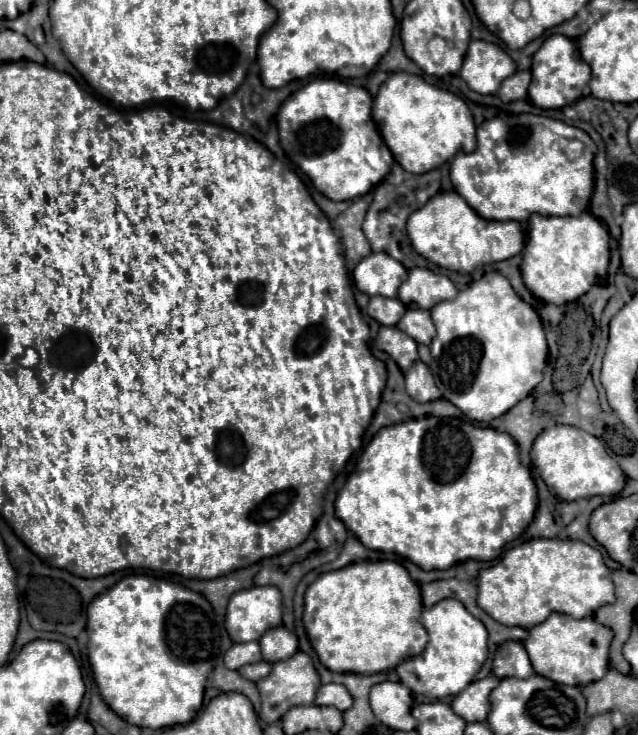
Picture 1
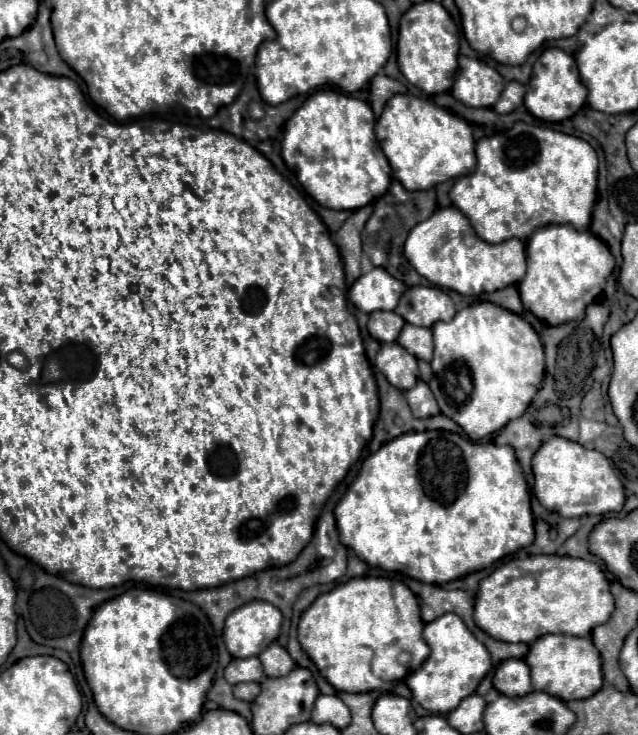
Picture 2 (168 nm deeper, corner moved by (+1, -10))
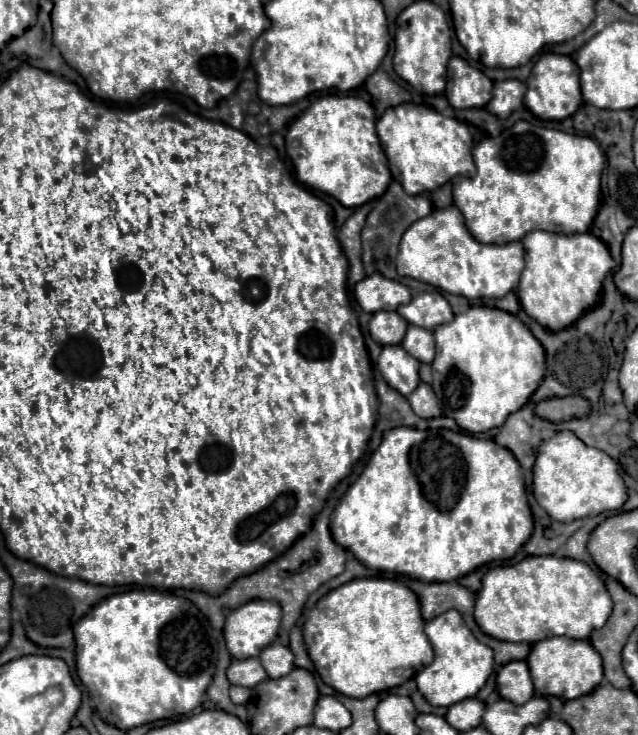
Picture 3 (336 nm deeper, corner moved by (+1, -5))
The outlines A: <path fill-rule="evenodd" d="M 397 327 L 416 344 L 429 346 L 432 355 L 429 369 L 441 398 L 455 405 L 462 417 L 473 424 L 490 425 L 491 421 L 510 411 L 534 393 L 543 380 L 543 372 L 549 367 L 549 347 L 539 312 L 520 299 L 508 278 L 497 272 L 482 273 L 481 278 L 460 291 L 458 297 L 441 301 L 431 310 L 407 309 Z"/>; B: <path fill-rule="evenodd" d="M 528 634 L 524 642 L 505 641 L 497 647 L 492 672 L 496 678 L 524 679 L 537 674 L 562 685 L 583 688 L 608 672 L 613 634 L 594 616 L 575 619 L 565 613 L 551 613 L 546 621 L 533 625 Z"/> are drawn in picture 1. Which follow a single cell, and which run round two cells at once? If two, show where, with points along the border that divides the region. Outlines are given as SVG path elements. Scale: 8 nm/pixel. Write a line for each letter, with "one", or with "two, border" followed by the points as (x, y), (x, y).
A: two, border (431, 310), (431, 320), (436, 332), (429, 345)
B: two, border (523, 642), (522, 644), (535, 673)

